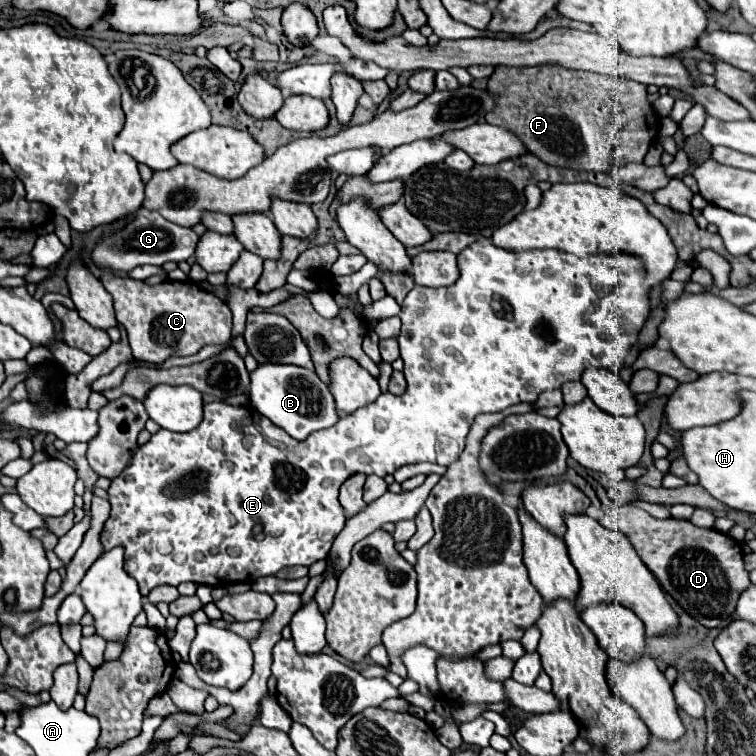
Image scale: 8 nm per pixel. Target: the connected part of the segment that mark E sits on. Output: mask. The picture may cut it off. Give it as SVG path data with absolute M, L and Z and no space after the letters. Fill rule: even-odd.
M475 242L467 246L459 254L459 270L461 276L453 286L447 288L425 288L425 286L415 286L399 312L399 318L403 322L401 334L399 334L399 348L401 348L401 360L404 362L403 373L407 380L407 390L401 396L393 394L381 394L371 406L359 408L355 414L343 416L339 424L319 430L315 434L309 434L307 440L297 442L291 438L287 432L279 430L275 424L267 422L263 414L259 414L251 406L231 406L225 402L211 402L205 404L205 418L203 422L185 434L177 432L167 432L159 430L157 434L151 436L151 440L143 446L137 448L133 454L129 466L119 474L111 486L109 486L109 502L111 502L111 516L103 526L101 532L101 544L103 550L113 550L117 546L125 548L125 568L127 574L131 574L143 596L147 596L153 588L169 584L169 586L179 586L181 582L195 582L195 584L207 584L207 586L217 586L217 584L235 584L235 582L245 582L251 584L261 576L273 576L285 566L311 566L317 560L327 558L333 540L345 526L345 510L339 506L339 488L341 484L353 476L353 474L377 474L377 476L387 476L393 474L397 468L405 464L417 464L417 462L437 462L441 466L449 466L455 462L461 452L465 450L465 438L471 430L471 424L477 414L483 412L501 412L513 404L519 402L535 402L537 396L545 390L561 388L563 382L569 380L579 380L581 372L587 368L611 368L615 362L619 362L629 346L637 342L639 330L643 328L647 316L649 316L649 300L647 300L647 290L643 288L643 262L639 258L629 256L629 254L593 254L585 256L583 260L565 254L561 250L523 250L523 252L507 252L503 248L497 248L493 244L485 242Z

